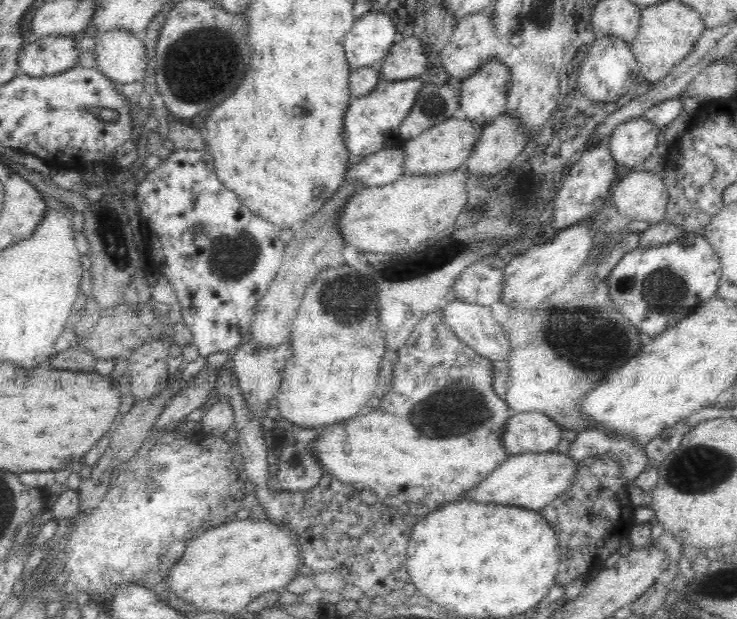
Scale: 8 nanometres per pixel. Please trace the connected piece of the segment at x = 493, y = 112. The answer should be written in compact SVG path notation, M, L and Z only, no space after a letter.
M500 59L484 63L475 73L461 81L458 116L471 124L485 127L494 122L506 111L506 102L510 85L511 72L504 67Z

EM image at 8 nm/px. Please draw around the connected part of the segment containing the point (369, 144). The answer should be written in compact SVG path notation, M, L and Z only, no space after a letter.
M381 77L376 88L360 98L351 99L344 118L344 143L353 159L361 159L375 152L400 146L400 125L411 112L425 77L388 81Z

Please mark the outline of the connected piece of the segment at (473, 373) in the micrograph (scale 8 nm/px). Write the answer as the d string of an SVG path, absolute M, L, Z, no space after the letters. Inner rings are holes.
M443 307L433 311L426 311L424 317L416 323L407 343L395 354L393 364L396 364L394 370L390 370L390 382L388 388L381 394L380 402L377 404L378 410L368 408L364 411L366 416L354 416L352 420L344 420L334 423L330 426L324 426L319 429L311 438L304 442L308 444L308 450L315 456L315 460L323 467L325 473L334 476L337 480L351 485L354 489L362 492L371 499L378 500L388 506L393 506L405 516L411 519L421 519L428 513L439 509L446 503L456 503L465 494L480 482L487 478L509 455L502 447L500 436L504 432L504 424L510 417L511 412L508 405L500 399L500 394L495 390L495 365L490 358L479 355L472 347L465 345L454 334L452 329L448 328L443 318Z

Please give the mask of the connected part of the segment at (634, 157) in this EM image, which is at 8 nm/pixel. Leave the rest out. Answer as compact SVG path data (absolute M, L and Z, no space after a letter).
M634 118L620 124L607 140L608 149L619 171L638 170L649 156L661 153L662 129L642 118Z

